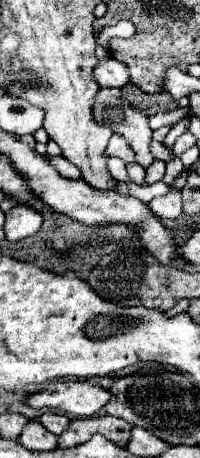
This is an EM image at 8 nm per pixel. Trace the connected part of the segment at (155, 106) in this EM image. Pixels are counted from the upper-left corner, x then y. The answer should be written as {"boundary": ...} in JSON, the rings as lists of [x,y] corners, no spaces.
{"boundary":[[[127,83],[127,87],[123,89],[123,95],[127,95],[127,99],[129,99],[129,103],[131,103],[133,107],[137,107],[137,109],[149,113],[149,115],[177,109],[177,101],[173,101],[167,93],[149,95],[149,93],[139,91],[139,87],[135,87],[133,83]]]}

